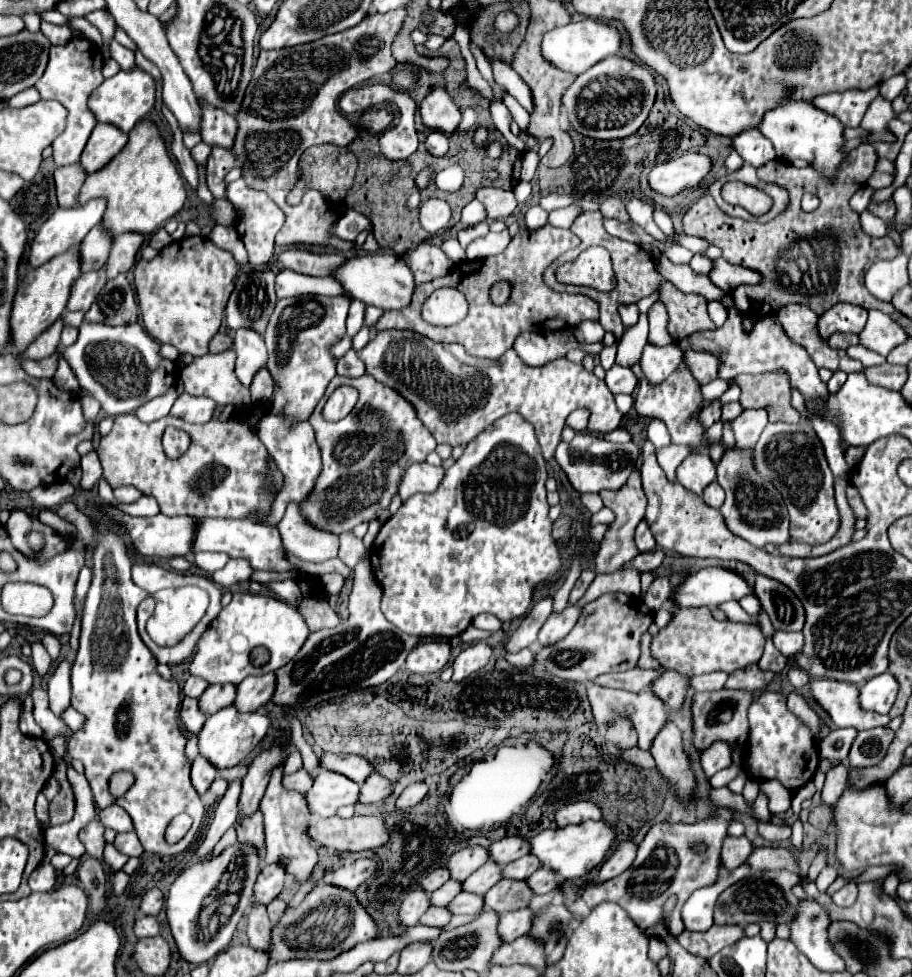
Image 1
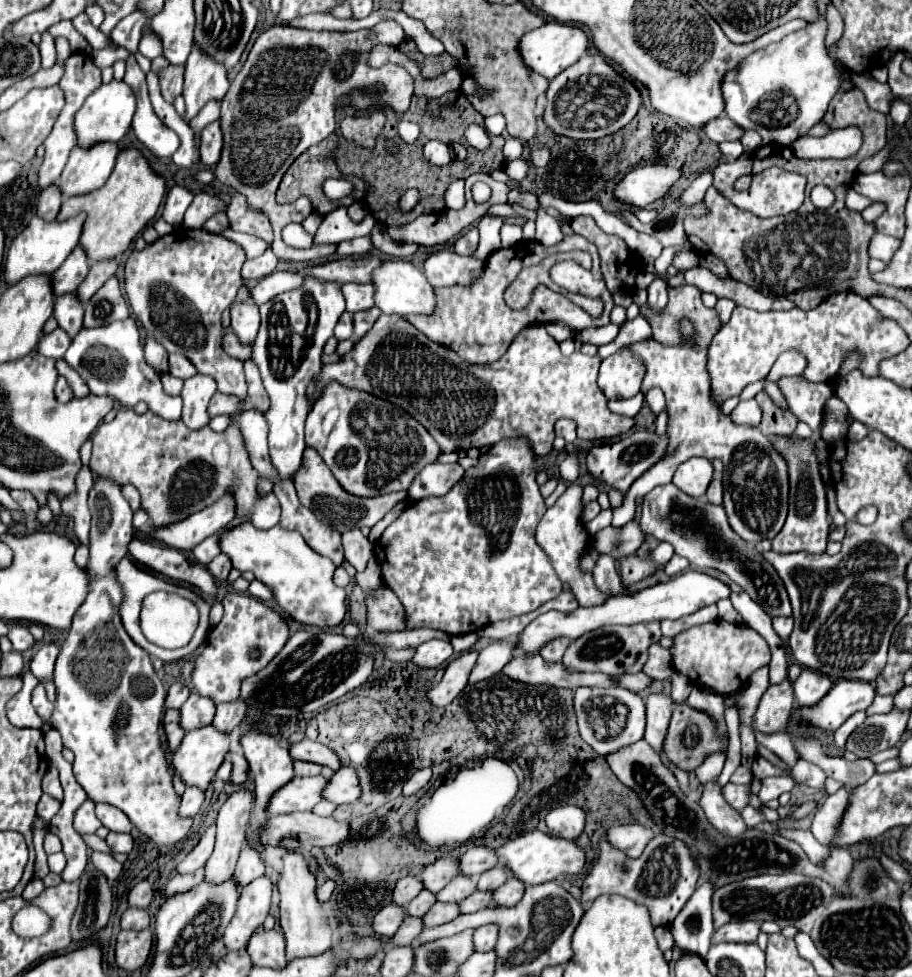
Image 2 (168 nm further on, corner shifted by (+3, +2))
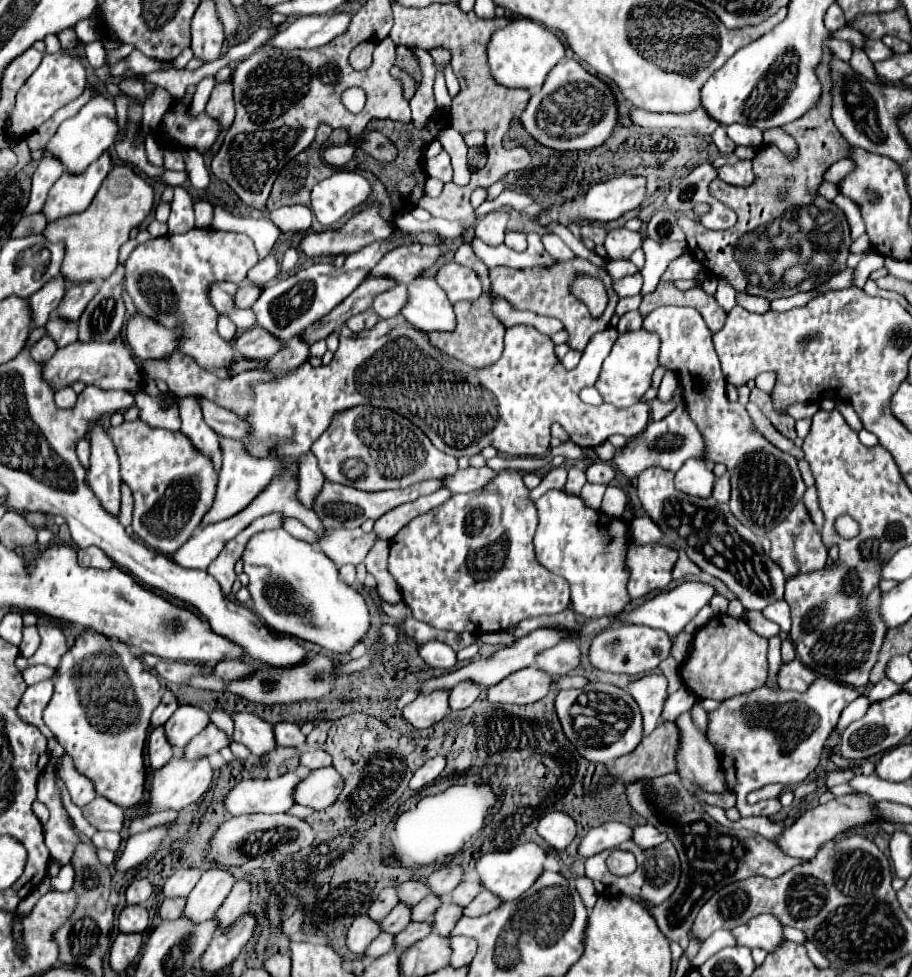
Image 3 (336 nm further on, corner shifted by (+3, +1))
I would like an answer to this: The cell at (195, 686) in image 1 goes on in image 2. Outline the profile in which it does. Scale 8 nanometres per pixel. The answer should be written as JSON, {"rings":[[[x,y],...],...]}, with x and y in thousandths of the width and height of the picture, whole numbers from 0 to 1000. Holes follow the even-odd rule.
{"rings":[[[195,696],[195,698],[191,698],[191,700],[184,704],[180,723],[182,723],[182,725],[191,725],[191,727],[195,727],[195,725],[204,719],[206,712],[208,712],[208,704],[206,704],[202,698]]]}

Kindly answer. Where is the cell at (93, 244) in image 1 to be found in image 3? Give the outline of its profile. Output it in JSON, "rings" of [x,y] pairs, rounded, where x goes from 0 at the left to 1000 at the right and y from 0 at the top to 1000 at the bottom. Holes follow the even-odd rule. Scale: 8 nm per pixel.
{"rings":[[[66,281],[66,284],[59,284],[55,290],[50,290],[50,294],[46,294],[46,298],[39,298],[31,306],[37,333],[48,333],[59,322],[70,300],[72,300],[72,286]]]}

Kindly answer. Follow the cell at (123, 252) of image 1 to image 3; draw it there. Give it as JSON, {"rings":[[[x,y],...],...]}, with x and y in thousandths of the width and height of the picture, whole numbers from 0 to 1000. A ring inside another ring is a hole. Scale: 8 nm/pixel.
{"rings":[[[94,288],[75,294],[68,310],[61,316],[61,322],[68,327],[83,329],[86,322],[90,322],[90,318],[94,316],[94,310],[105,302],[105,298],[107,298],[107,288]]]}

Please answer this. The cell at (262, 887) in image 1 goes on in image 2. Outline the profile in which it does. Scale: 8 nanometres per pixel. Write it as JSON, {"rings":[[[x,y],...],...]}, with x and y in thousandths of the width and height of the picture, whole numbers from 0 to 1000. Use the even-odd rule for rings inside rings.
{"rings":[[[292,897],[279,901],[265,911],[261,919],[261,931],[243,960],[248,972],[270,970],[279,952],[292,942],[296,933],[296,917],[298,917],[298,903]]]}

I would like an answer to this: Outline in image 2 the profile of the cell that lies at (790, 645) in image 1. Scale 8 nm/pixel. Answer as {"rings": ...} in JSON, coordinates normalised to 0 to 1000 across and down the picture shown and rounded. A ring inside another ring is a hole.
{"rings":[[[849,633],[849,645],[853,647],[853,651],[857,655],[864,655],[866,647],[868,647],[868,633]]]}

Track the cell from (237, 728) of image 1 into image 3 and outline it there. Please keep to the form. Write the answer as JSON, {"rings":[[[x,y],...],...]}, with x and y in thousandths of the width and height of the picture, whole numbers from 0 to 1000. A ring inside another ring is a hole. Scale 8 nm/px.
{"rings":[[[193,769],[191,775],[182,781],[182,785],[175,785],[169,795],[167,795],[167,808],[162,814],[162,820],[158,824],[158,830],[171,832],[178,828],[191,828],[197,830],[211,822],[215,822],[228,808],[235,795],[235,787],[228,779],[228,775],[217,775],[217,777],[206,777],[200,769]]]}

